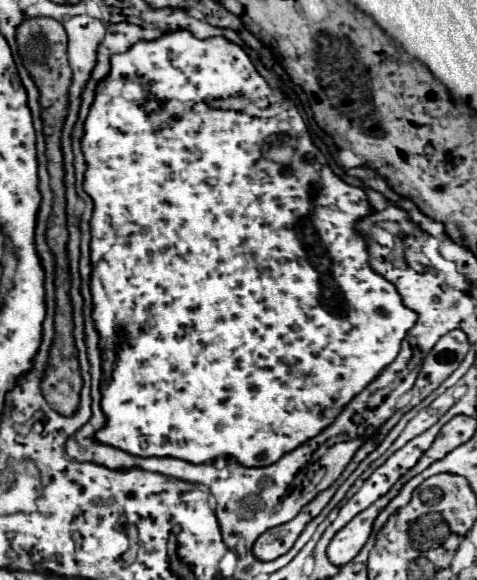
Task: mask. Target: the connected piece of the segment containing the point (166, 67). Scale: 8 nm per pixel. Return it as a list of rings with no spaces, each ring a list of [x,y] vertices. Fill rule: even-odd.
[[[176,31],[170,35],[162,35],[162,39],[156,39],[154,43],[136,43],[130,47],[124,55],[114,55],[110,59],[112,71],[110,75],[100,83],[96,101],[90,109],[90,115],[86,119],[86,133],[82,139],[82,151],[88,163],[88,171],[84,175],[84,189],[94,199],[94,271],[92,271],[92,301],[94,301],[94,321],[96,329],[100,331],[100,337],[118,337],[120,327],[126,323],[138,323],[148,325],[146,331],[142,331],[132,343],[124,343],[118,351],[114,379],[110,383],[102,383],[102,411],[108,417],[108,423],[102,431],[98,431],[96,439],[100,443],[118,447],[122,451],[128,451],[132,455],[140,457],[176,457],[184,459],[188,463],[206,463],[210,459],[216,459],[220,455],[230,455],[238,463],[246,467],[264,467],[274,461],[278,461],[284,453],[296,449],[304,441],[318,435],[324,427],[328,427],[338,411],[354,397],[358,395],[388,363],[392,363],[400,351],[400,341],[404,339],[406,331],[416,323],[416,313],[406,309],[402,305],[402,299],[392,283],[388,283],[384,277],[376,275],[368,265],[368,251],[364,237],[354,229],[354,223],[370,213],[370,203],[366,199],[366,193],[358,187],[346,185],[342,179],[338,179],[332,169],[326,163],[326,157],[312,145],[312,139],[308,135],[308,129],[294,107],[292,101],[282,97],[278,91],[270,89],[266,79],[258,75],[252,61],[244,53],[242,47],[226,41],[224,37],[214,39],[196,39],[188,31]],[[148,81],[154,81],[154,87],[148,85]],[[240,97],[252,101],[258,109],[268,109],[276,105],[276,113],[270,119],[258,119],[248,117],[244,113],[232,111],[232,109],[212,109],[208,103],[218,103],[222,99]],[[174,99],[178,103],[194,103],[192,109],[188,109],[182,117],[176,119],[174,127],[164,129],[156,133],[152,129],[150,115],[160,113],[164,101]],[[278,133],[286,133],[286,137],[294,139],[292,155],[284,161],[268,159],[268,137],[280,137]],[[338,213],[346,213],[346,225],[336,225],[334,217]],[[124,223],[136,223],[144,225],[144,231],[140,235],[120,235],[118,227]],[[278,245],[282,245],[282,253],[296,253],[296,257],[302,257],[302,265],[306,265],[312,273],[310,279],[302,279],[302,265],[296,265],[296,257],[278,257]],[[302,279],[304,297],[296,299],[296,283]],[[174,347],[228,347],[226,353],[176,353]]]

